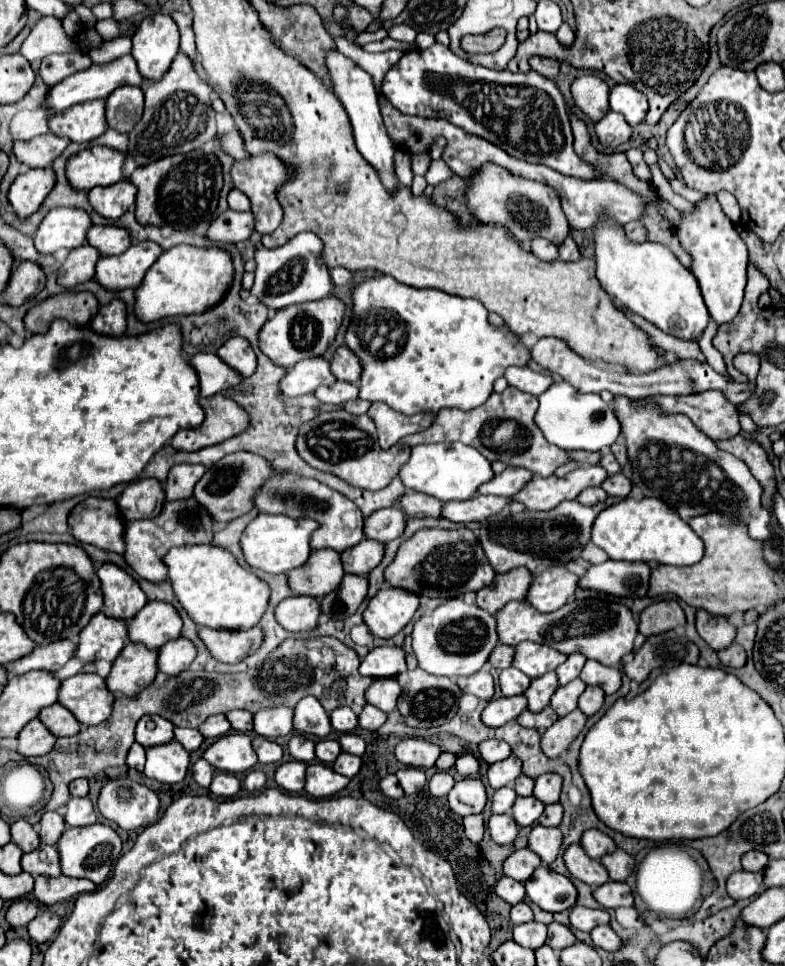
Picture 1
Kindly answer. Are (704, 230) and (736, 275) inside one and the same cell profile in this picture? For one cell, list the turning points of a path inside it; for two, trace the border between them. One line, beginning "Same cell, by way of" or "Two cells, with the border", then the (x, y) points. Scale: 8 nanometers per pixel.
Same cell, by way of (724, 249)

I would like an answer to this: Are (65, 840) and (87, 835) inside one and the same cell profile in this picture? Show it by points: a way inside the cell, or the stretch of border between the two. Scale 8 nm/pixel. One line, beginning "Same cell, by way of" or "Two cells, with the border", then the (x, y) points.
Same cell, by way of (79, 847)

